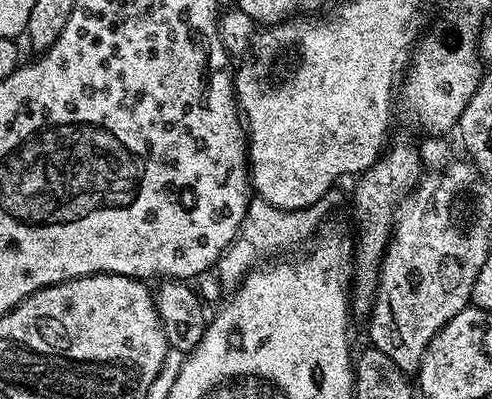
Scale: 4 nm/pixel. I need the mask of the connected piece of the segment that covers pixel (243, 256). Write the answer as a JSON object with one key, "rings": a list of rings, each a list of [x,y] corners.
{"rings":[[[337,189],[329,190],[323,201],[318,202],[314,206],[304,208],[303,210],[276,208],[272,204],[265,202],[262,198],[255,197],[253,201],[251,201],[250,206],[246,210],[244,220],[240,224],[238,237],[235,238],[234,243],[224,251],[222,259],[218,261],[216,275],[218,274],[219,280],[222,281],[224,285],[230,286],[229,288],[237,287],[238,283],[241,282],[255,266],[259,265],[263,260],[277,255],[274,254],[277,250],[286,250],[289,246],[298,246],[301,242],[308,241],[310,237],[313,239],[323,225],[322,217],[329,212],[330,206],[337,204],[338,193],[339,191]]]}

